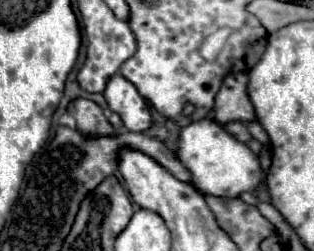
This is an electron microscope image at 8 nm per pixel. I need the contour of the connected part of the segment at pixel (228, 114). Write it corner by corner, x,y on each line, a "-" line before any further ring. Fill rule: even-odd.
231,72
223,78
221,90
215,98
215,120
221,124
229,124
233,120
251,122
255,120
253,104
247,96
247,74
245,72

